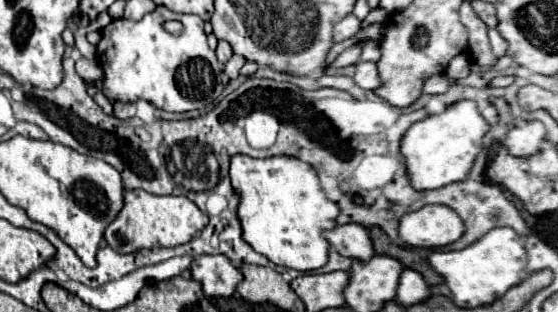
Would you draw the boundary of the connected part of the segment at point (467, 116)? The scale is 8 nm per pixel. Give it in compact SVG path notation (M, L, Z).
M459 101L449 105L441 115L431 115L413 123L401 141L401 153L407 163L411 185L417 191L425 191L467 179L477 155L483 149L483 137L487 131L489 123L479 113L475 101Z

